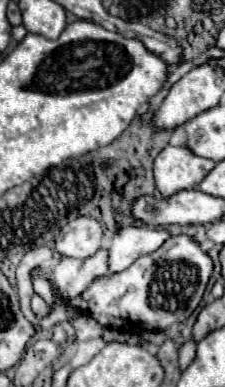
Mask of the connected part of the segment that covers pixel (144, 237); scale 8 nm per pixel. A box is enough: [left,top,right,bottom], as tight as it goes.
[109,227,171,273]

